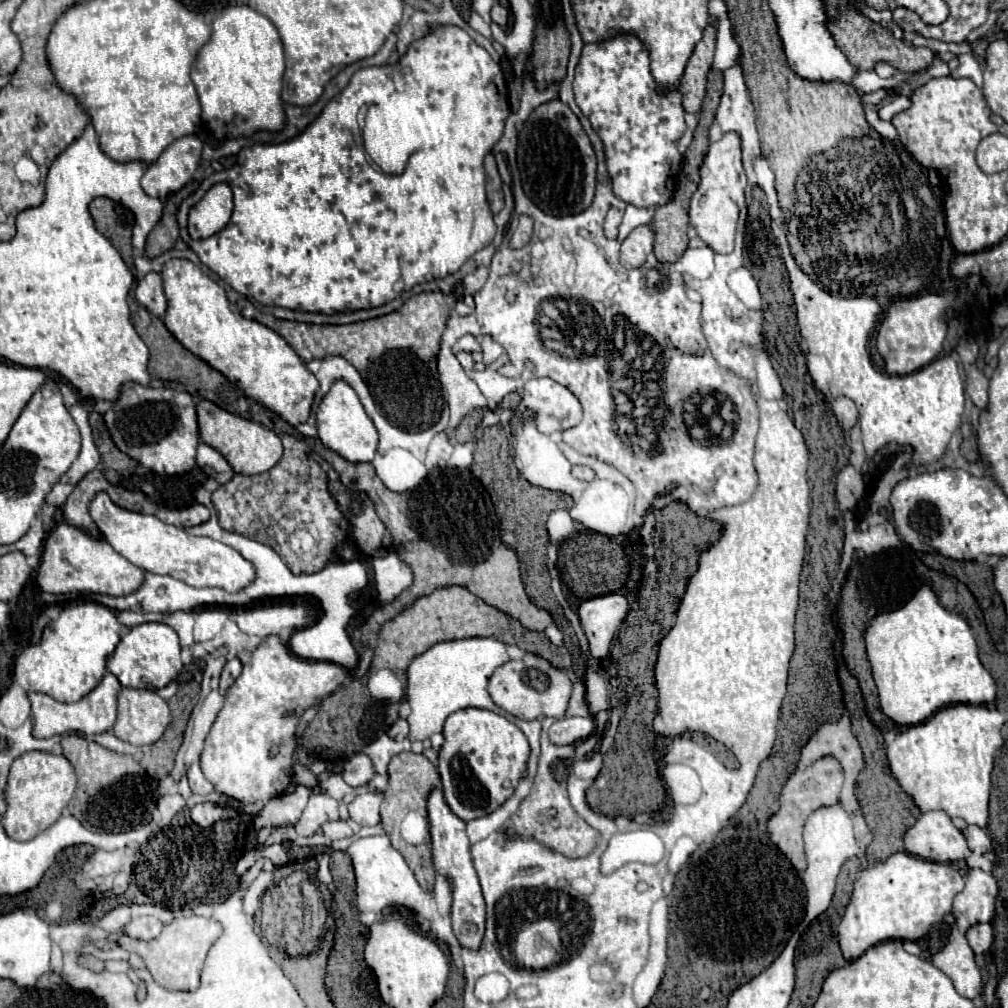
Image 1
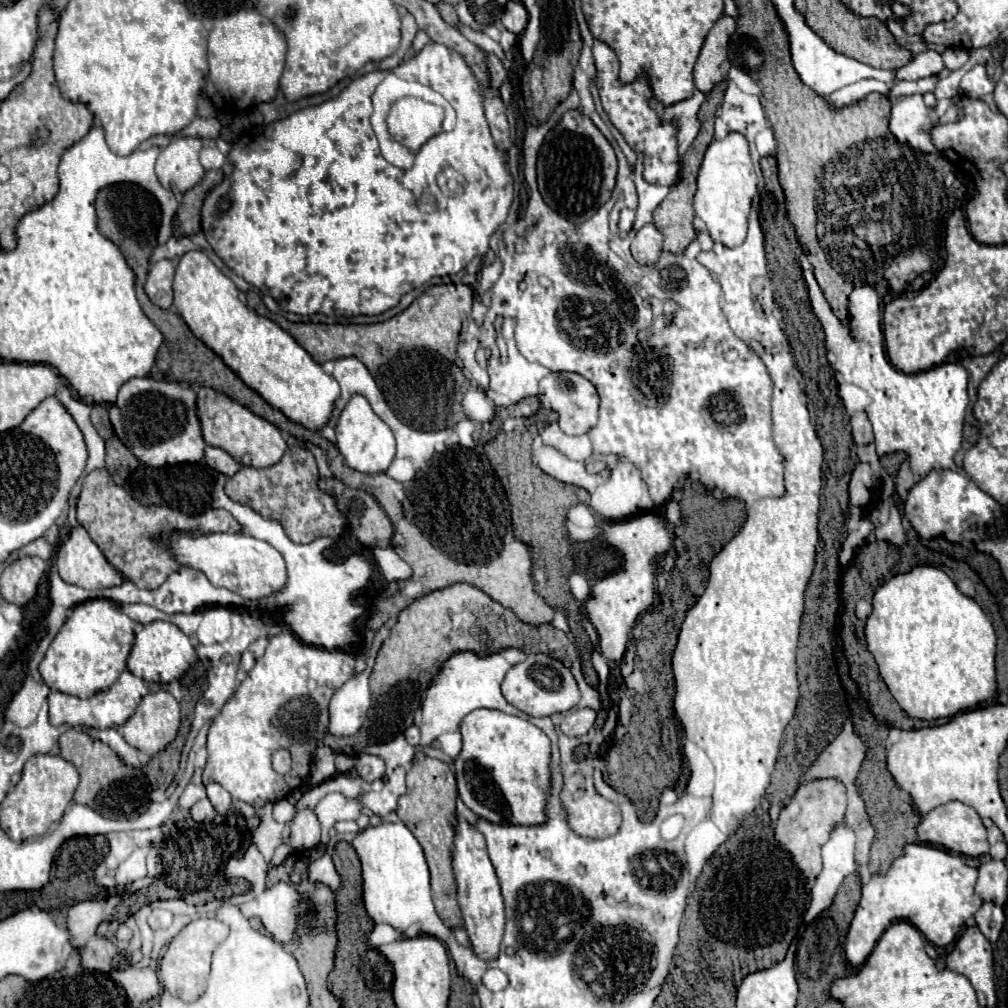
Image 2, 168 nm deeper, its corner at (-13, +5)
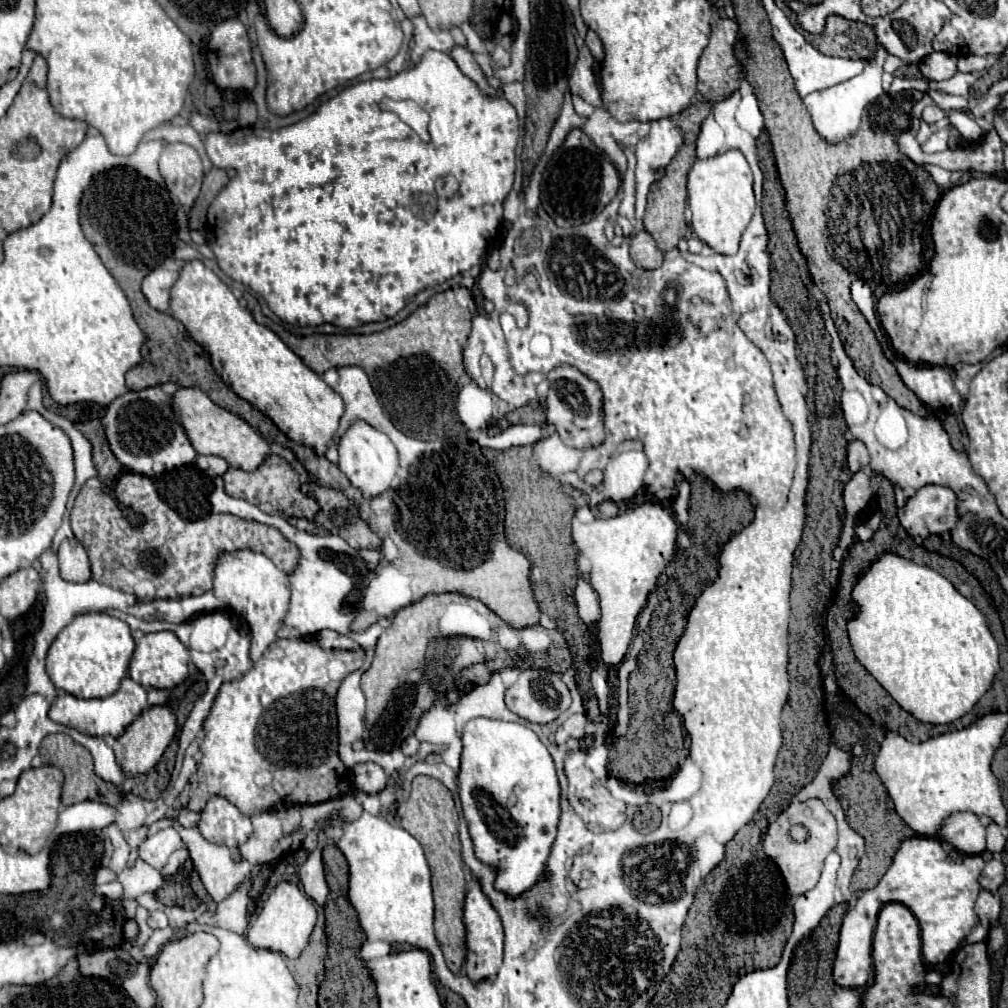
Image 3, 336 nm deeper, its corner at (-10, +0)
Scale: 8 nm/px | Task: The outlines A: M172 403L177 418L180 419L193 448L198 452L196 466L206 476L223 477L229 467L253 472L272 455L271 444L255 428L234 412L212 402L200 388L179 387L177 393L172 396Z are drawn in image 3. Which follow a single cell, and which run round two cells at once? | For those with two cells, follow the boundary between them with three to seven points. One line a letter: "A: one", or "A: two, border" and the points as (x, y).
A: two, border (198, 455), (218, 455), (230, 466)

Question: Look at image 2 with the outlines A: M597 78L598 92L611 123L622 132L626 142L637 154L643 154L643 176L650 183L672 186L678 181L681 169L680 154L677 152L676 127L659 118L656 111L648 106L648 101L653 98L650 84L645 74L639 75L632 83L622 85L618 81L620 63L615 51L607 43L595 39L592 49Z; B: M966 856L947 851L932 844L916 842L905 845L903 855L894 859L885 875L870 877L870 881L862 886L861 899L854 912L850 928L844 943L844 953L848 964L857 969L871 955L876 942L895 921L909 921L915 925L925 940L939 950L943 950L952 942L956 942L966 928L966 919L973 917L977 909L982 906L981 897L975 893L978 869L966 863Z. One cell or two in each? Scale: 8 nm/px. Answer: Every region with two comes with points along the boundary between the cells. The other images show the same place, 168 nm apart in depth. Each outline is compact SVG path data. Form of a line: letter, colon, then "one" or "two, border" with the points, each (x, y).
A: one
B: one

